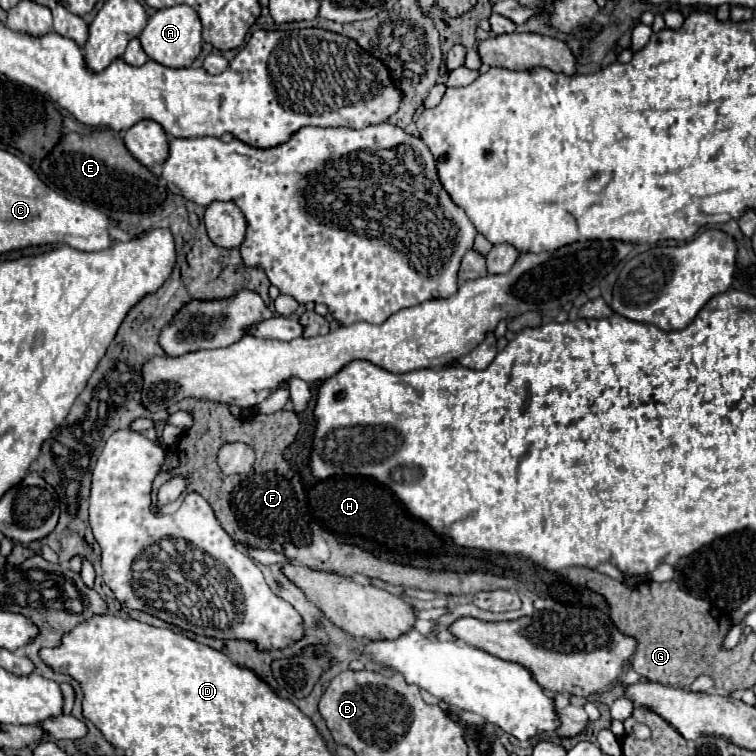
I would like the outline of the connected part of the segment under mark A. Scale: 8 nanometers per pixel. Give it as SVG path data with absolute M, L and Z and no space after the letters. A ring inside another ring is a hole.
M188 5L160 9L148 19L146 29L140 33L140 41L152 61L162 63L166 67L190 67L202 49L202 23L196 11Z

